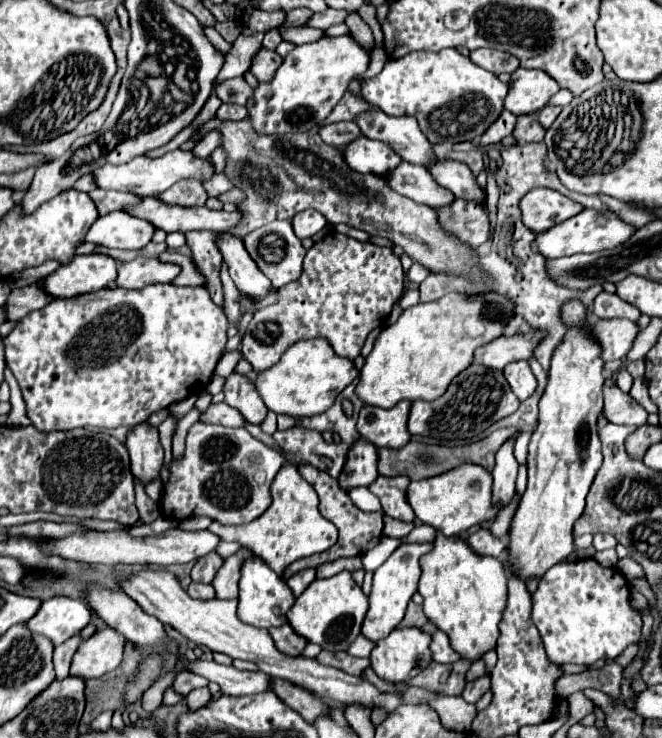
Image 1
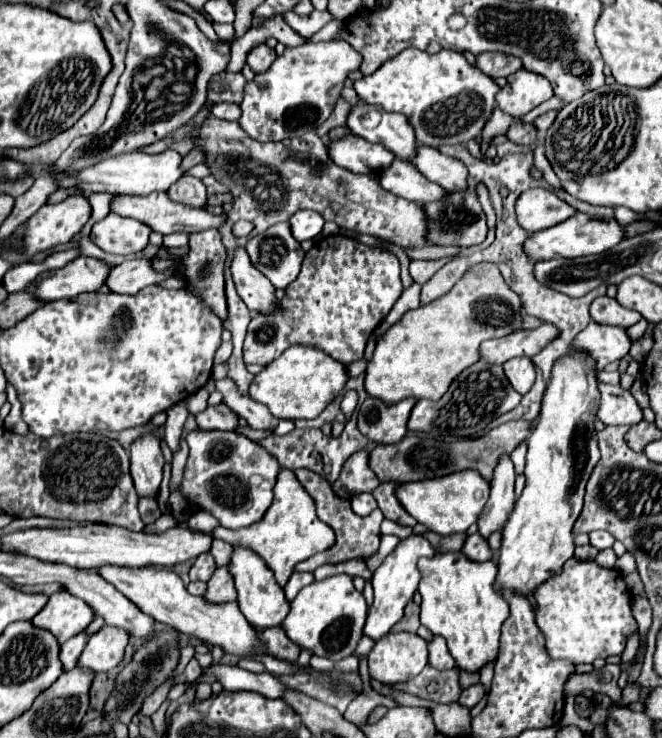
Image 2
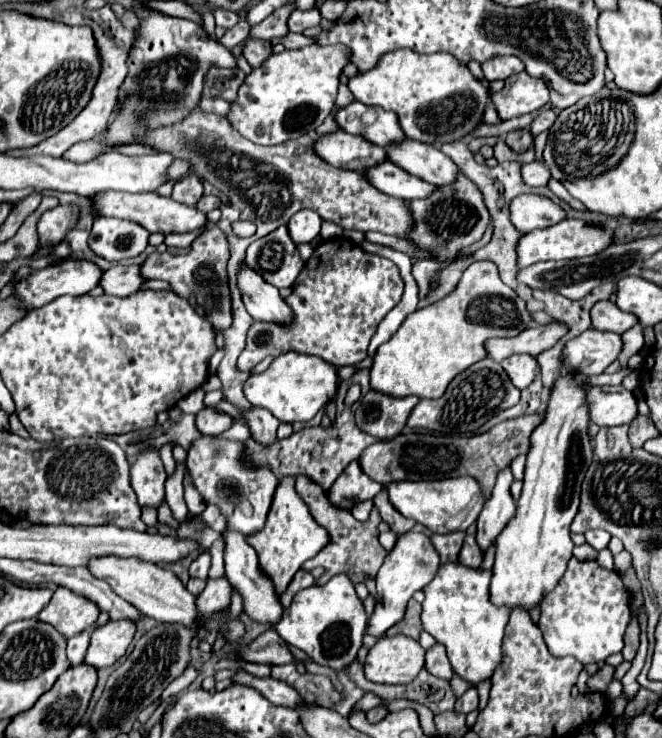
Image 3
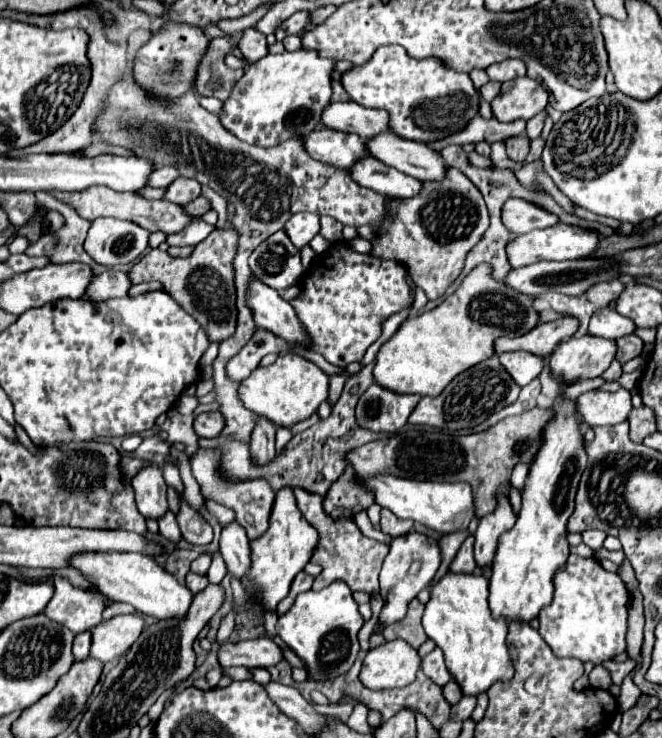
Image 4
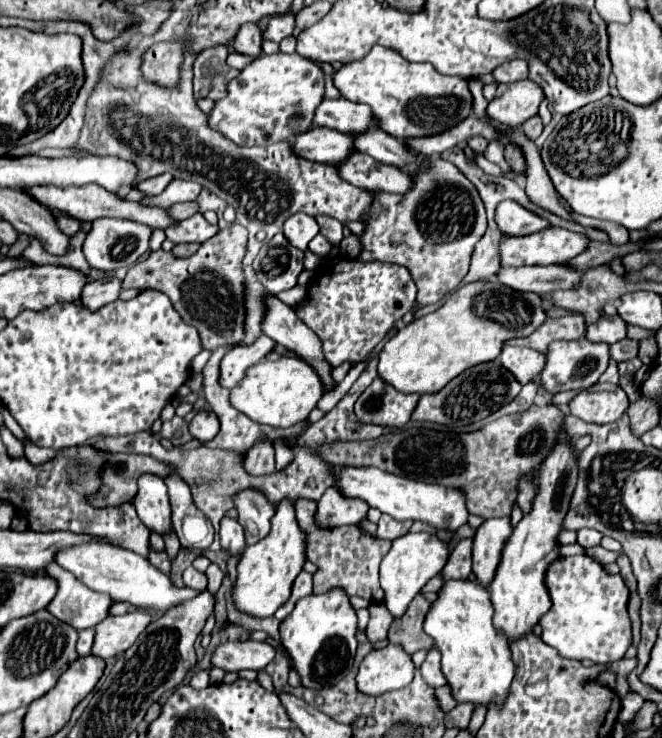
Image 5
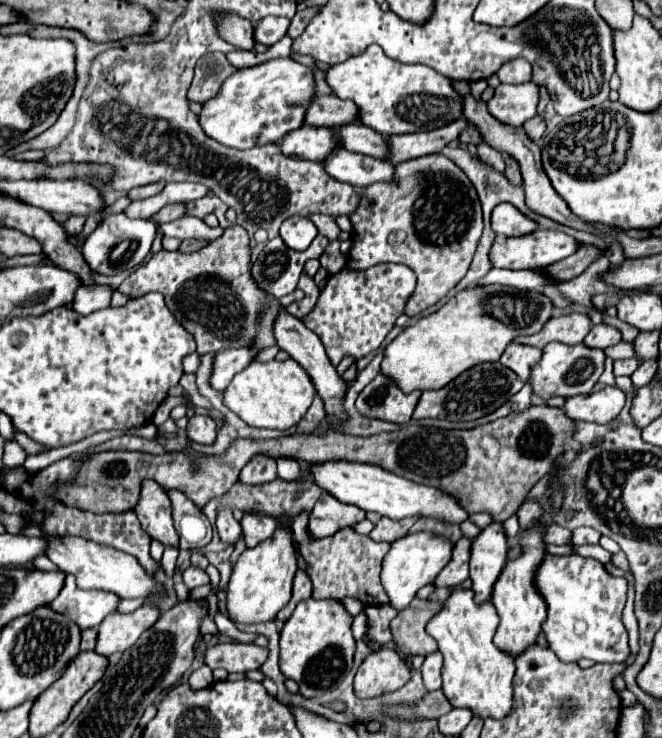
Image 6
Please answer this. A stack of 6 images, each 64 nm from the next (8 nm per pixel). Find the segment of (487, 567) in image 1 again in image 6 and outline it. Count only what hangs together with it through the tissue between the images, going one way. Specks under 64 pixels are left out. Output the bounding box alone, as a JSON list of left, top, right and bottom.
[426,588,514,720]

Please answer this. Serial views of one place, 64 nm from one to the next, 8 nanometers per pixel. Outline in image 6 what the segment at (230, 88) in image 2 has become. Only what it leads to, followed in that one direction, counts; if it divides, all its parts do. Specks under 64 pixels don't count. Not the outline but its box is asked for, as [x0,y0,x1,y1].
[188,52,234,102]

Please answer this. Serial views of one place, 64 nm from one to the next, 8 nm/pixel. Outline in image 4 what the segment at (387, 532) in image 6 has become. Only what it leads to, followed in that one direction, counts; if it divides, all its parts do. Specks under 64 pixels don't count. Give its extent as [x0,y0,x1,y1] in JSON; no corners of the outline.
[380,510,414,538]

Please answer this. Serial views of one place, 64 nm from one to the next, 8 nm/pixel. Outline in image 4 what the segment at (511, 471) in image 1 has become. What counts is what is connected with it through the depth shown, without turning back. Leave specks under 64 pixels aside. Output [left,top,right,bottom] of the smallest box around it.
[474,498,516,568]

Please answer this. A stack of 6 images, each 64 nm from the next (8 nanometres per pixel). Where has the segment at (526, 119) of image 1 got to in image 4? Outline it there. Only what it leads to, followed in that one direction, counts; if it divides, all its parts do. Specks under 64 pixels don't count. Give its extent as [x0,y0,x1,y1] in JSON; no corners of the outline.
[506,136,530,162]

